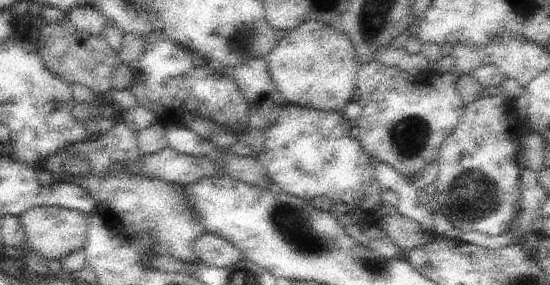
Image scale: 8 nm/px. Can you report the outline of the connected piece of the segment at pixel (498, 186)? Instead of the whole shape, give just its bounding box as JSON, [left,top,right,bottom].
[436,93,526,236]

